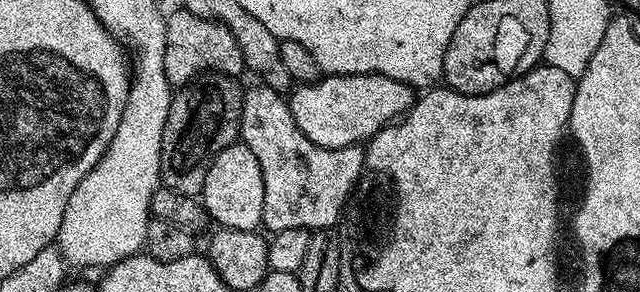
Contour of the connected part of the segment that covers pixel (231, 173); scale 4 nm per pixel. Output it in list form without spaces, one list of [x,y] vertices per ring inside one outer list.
[[[237,141],[222,149],[214,157],[206,173],[206,185],[202,192],[202,206],[220,227],[257,230],[264,222],[264,182],[258,157],[250,153],[248,146]]]

